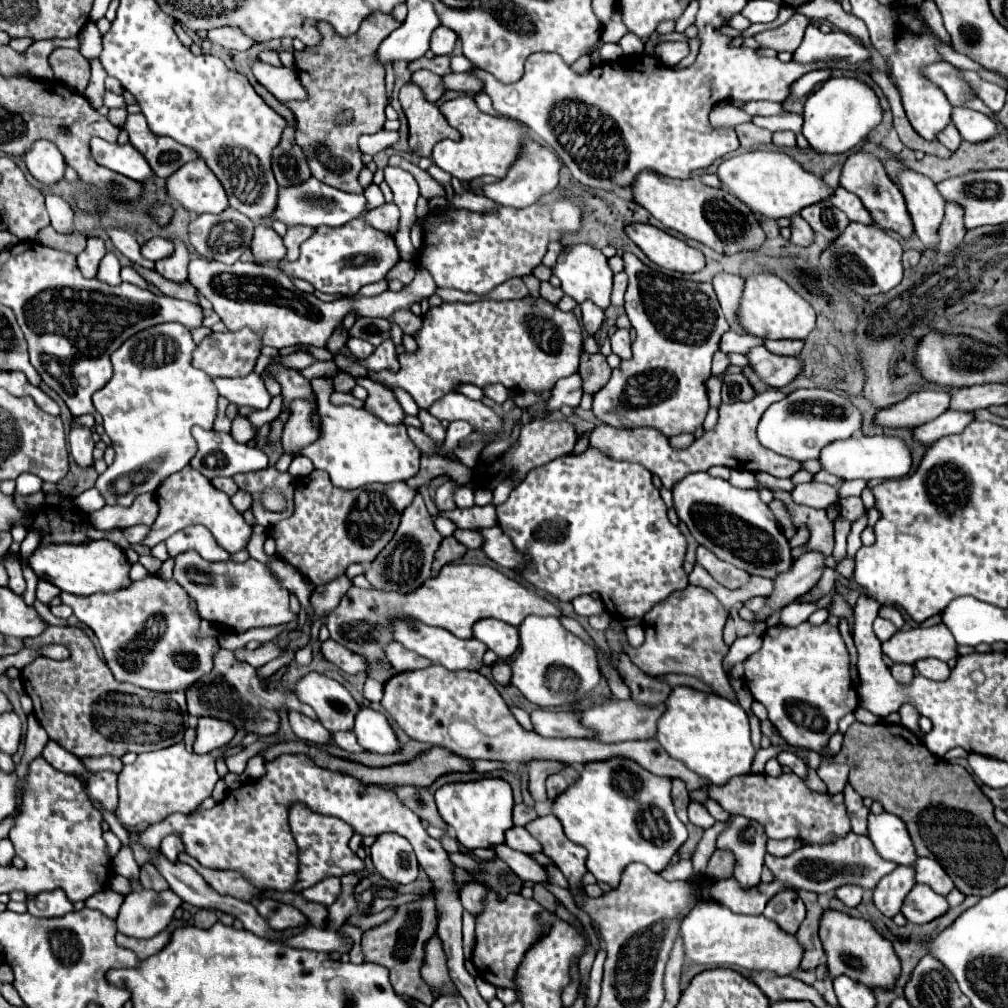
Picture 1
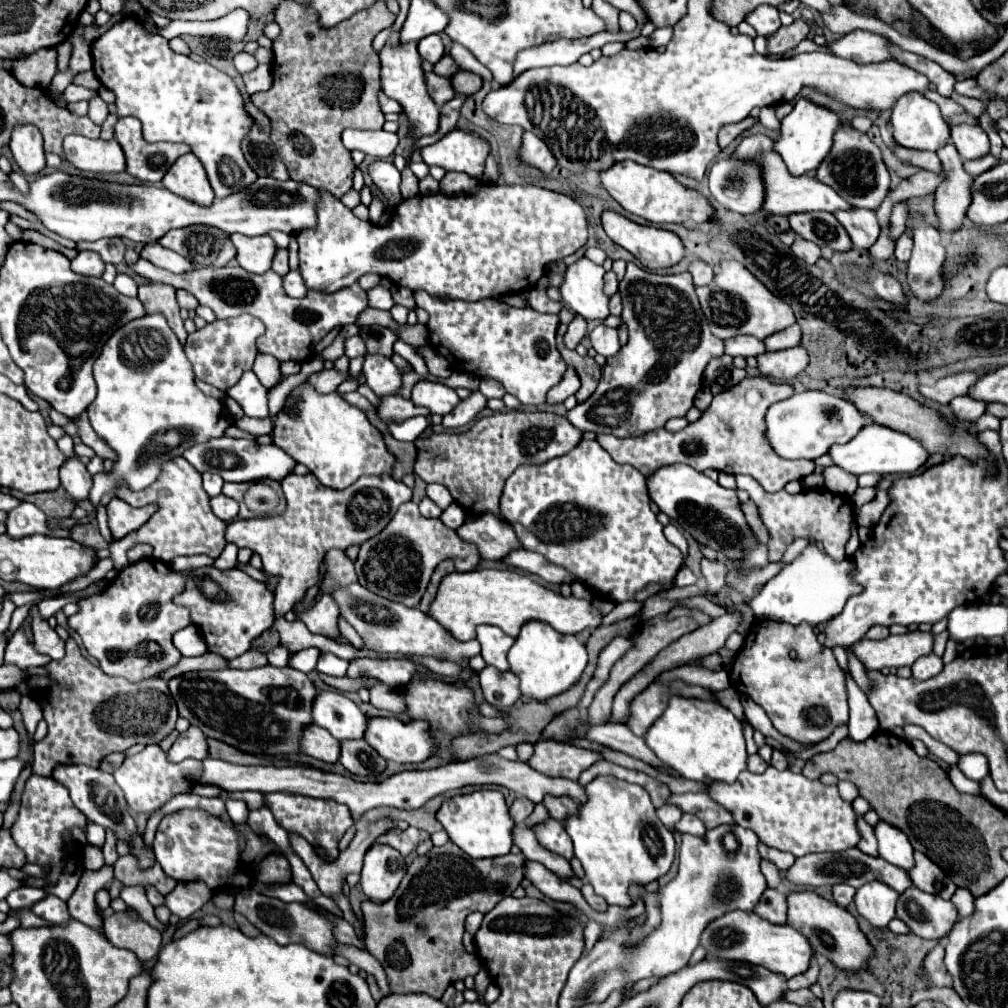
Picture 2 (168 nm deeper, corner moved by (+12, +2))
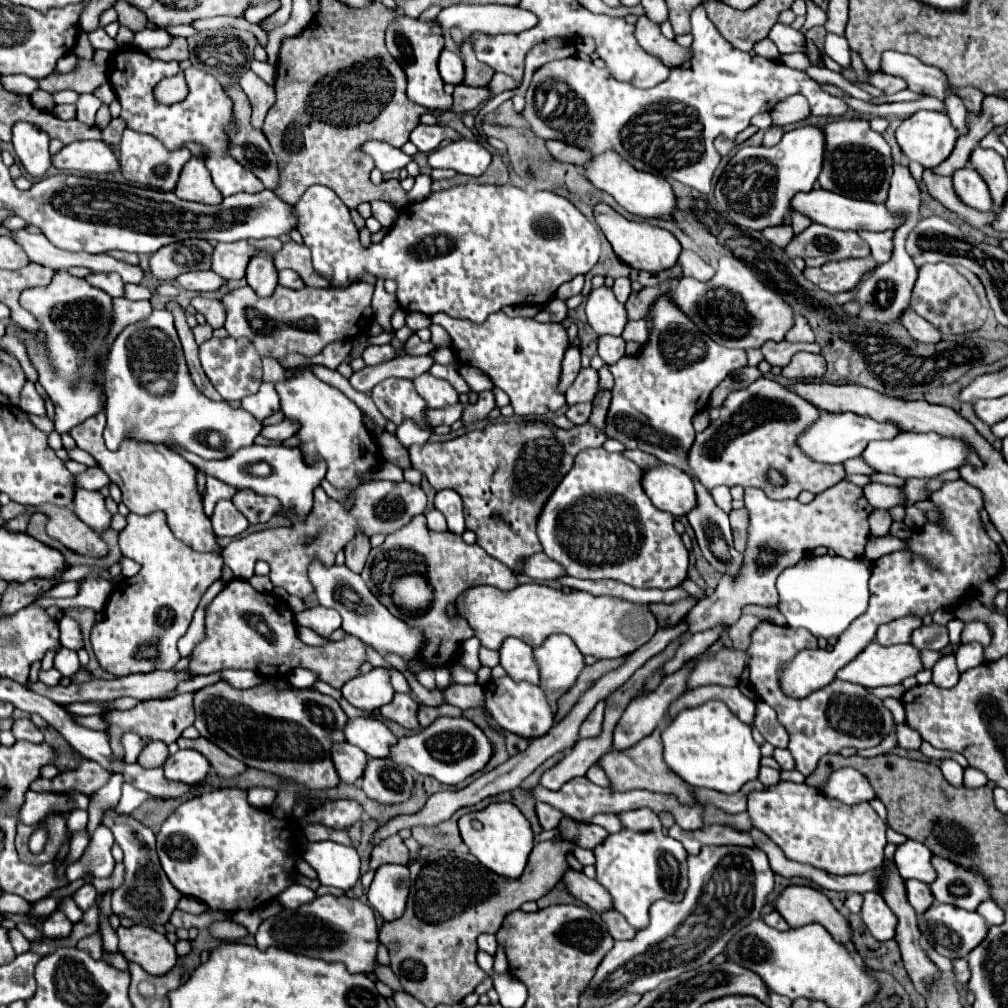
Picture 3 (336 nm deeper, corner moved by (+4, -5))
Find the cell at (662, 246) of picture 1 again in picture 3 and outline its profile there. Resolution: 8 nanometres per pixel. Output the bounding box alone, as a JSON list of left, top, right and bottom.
[594,203,682,273]

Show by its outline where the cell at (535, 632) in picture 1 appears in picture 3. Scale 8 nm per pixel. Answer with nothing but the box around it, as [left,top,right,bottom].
[534,635,584,691]

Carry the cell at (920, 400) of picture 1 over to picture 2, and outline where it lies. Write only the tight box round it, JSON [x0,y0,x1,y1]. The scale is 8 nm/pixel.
[918,372,980,404]

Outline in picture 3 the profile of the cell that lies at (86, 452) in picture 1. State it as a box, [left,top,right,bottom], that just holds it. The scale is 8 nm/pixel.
[72,489,112,535]

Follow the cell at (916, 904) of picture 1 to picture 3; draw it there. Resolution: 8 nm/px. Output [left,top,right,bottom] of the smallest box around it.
[918,905,988,959]

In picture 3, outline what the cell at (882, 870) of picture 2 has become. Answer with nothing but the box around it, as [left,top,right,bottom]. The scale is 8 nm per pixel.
[906,881,936,915]

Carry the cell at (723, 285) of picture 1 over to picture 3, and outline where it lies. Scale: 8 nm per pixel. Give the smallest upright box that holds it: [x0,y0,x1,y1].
[678,251,714,281]

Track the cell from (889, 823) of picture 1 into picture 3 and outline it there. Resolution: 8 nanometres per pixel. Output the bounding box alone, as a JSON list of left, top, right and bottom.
[894,841,936,885]

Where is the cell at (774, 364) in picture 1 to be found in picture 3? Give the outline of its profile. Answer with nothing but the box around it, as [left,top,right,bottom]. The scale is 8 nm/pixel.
[782,353,826,379]

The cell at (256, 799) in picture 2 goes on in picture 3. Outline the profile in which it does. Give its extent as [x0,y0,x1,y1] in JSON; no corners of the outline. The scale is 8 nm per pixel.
[194,681,348,817]

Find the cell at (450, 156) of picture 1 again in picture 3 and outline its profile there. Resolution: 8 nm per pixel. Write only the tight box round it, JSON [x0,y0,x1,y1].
[428,139,492,177]

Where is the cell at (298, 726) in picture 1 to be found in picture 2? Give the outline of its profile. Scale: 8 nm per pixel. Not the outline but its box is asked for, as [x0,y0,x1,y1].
[300,724,340,762]

